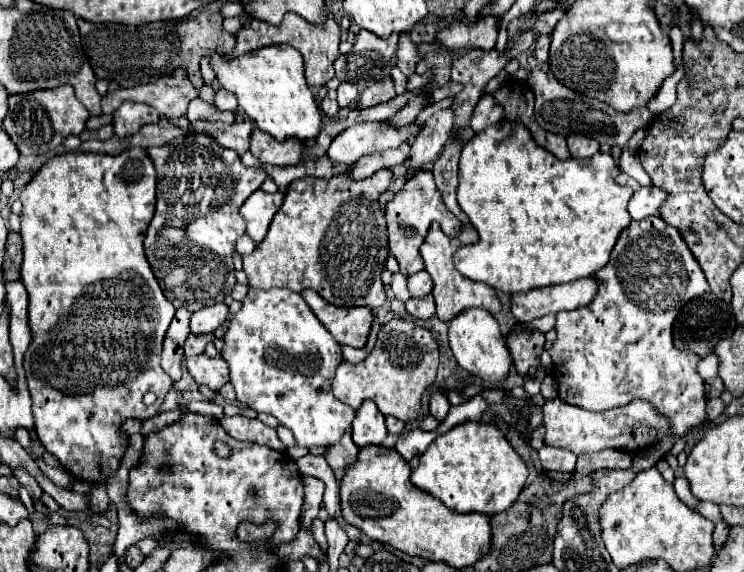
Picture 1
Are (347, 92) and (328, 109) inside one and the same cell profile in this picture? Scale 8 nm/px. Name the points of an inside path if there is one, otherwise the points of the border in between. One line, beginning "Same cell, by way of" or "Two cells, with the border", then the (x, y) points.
Two cells, with the border (336, 90), (336, 100), (342, 112)

